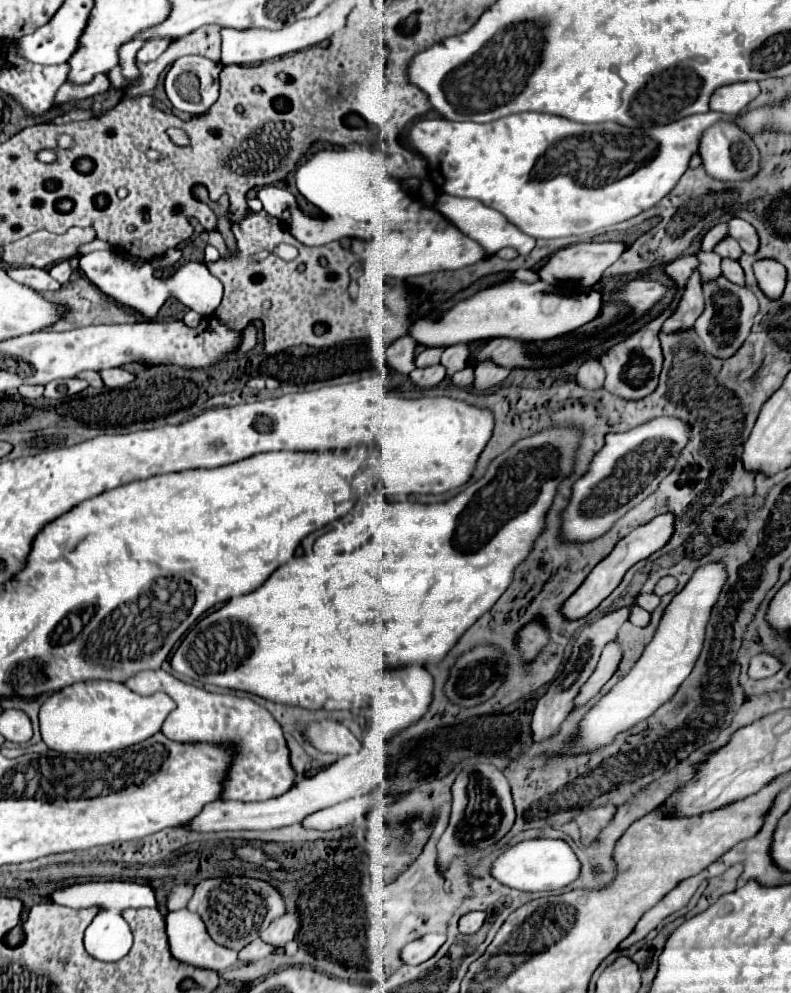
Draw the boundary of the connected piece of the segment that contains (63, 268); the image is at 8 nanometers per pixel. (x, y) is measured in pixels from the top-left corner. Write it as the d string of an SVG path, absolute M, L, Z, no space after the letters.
M62 260L62 262L58 262L58 264L54 264L54 266L50 268L50 276L52 276L52 278L56 278L60 284L68 282L70 274L72 274L72 270L70 270L68 260Z

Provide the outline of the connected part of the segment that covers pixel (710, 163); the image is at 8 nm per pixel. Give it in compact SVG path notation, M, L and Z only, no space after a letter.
M718 122L710 130L706 130L706 134L702 136L700 158L704 170L720 182L744 182L756 178L760 172L760 152L756 144L748 134L740 134L740 130L728 122Z

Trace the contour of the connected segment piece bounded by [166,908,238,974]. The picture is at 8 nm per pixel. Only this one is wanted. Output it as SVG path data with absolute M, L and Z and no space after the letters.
M184 910L178 912L170 912L166 918L166 932L168 932L168 940L170 940L170 950L172 956L184 964L196 966L196 968L204 968L204 970L214 970L218 974L226 972L228 968L232 968L238 962L238 956L234 950L226 950L224 946L218 946L206 932L204 922L198 918L198 914Z

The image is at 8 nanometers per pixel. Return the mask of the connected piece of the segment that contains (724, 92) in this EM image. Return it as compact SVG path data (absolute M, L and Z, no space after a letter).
M736 82L728 86L720 86L710 98L710 110L740 114L746 104L758 96L758 82Z

